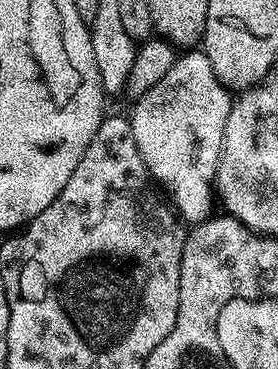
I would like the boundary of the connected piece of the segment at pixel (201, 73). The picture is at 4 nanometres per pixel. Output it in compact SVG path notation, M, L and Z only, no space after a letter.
M193 51L186 57L181 56L174 62L171 67L171 71L167 71L167 75L163 75L163 79L159 79L159 83L155 83L155 87L151 87L151 91L147 91L141 97L136 98L135 104L137 105L131 112L131 124L133 126L133 138L137 144L137 150L139 155L143 159L145 168L149 171L149 176L154 182L157 181L161 185L165 185L167 192L173 196L172 204L179 212L179 217L182 222L189 221L188 223L200 223L202 221L208 221L211 216L211 210L213 201L215 205L215 178L217 176L217 161L221 157L221 140L223 139L223 131L225 130L225 124L227 123L227 115L229 114L229 107L231 104L230 90L226 89L222 85L221 80L215 75L213 70L213 64L209 62L204 55L193 54Z

